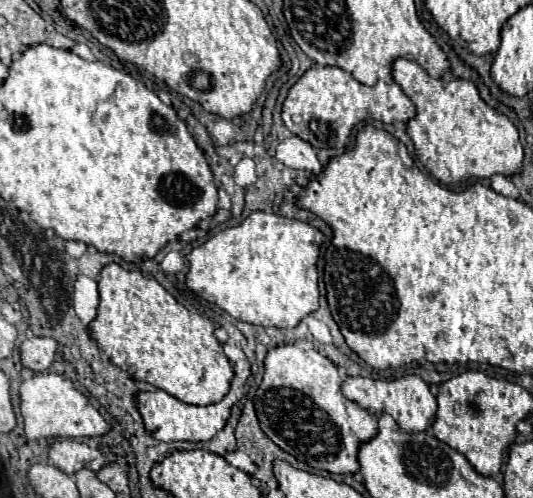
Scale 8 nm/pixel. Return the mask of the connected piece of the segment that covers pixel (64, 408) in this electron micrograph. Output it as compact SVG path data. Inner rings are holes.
M36 374L20 386L24 434L30 440L40 438L84 438L84 436L104 436L112 430L112 424L100 414L100 410L90 402L90 398L78 390L78 386L62 374Z

